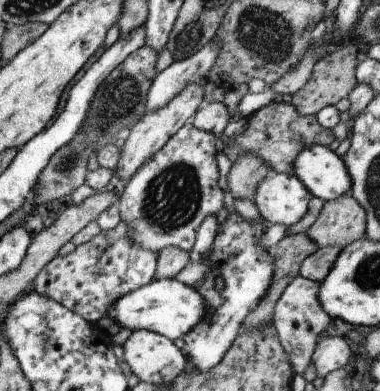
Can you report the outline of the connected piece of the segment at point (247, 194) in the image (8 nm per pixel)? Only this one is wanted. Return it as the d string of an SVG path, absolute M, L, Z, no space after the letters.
M253 153L239 155L226 176L227 188L234 199L251 199L255 197L257 185L272 172L271 167Z

